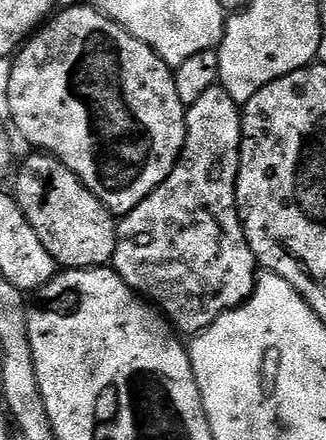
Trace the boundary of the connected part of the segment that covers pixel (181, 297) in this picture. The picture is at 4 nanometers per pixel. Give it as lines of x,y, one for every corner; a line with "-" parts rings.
218,83
210,87
210,91
205,91
198,99
198,103
187,106
184,118
186,119
186,139
184,149
180,152
180,157
176,161
176,166
170,171
170,175
162,184
150,194
138,207
134,207
129,213
123,214
119,218
116,227
116,246
112,256
111,268
116,270
119,277
133,289
141,298
147,299
153,306
158,307
159,312
181,334
195,335
204,332
219,319
222,314
231,309
238,309
256,290
256,279
258,276
258,266
256,257
250,251
248,240
244,238
244,228
240,222
240,213
236,210
236,169
240,165
240,114
241,106
226,95
226,91

